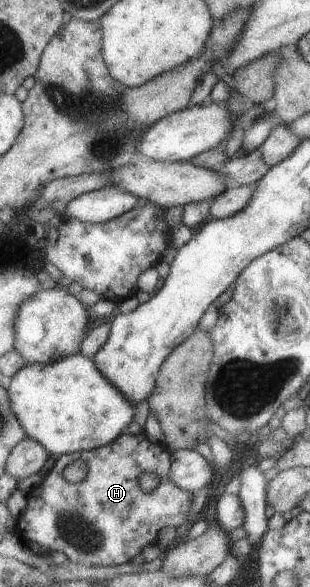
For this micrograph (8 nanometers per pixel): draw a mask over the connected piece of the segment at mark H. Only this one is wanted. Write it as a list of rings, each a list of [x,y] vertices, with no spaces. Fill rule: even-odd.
[[[141,431],[137,435],[130,434],[119,434],[113,441],[106,443],[105,445],[90,449],[83,450],[80,452],[73,452],[70,454],[60,455],[56,457],[54,461],[53,467],[42,477],[42,480],[36,485],[33,486],[26,495],[26,509],[20,516],[18,516],[16,523],[16,531],[23,539],[23,542],[28,543],[29,541],[33,542],[35,547],[46,547],[48,549],[48,553],[51,551],[59,551],[59,553],[63,553],[69,561],[74,563],[87,563],[87,565],[102,565],[107,567],[111,566],[125,566],[125,564],[130,560],[136,557],[141,553],[142,547],[145,547],[148,543],[153,543],[155,541],[155,536],[157,535],[157,531],[161,529],[161,527],[175,527],[176,529],[180,526],[183,526],[188,521],[188,512],[190,511],[190,507],[194,498],[192,492],[188,492],[182,490],[180,487],[177,487],[170,479],[170,452],[163,446],[158,443],[151,443]],[[75,459],[82,459],[88,466],[87,473],[85,477],[77,482],[77,483],[68,483],[63,476],[61,475],[61,471],[63,468]],[[143,472],[151,472],[155,473],[158,477],[158,484],[154,487],[152,491],[142,491],[139,488],[139,483],[137,479],[139,479],[139,475]]]

